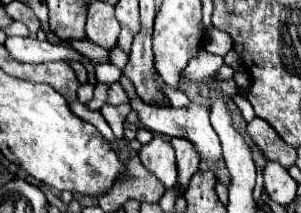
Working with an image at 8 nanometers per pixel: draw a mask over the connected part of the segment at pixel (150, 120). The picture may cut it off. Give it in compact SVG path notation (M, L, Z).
M122 75L119 83L123 86L130 98L130 104L133 106L133 110L139 112L139 120L143 122L143 126L151 132L159 132L159 134L165 134L165 136L181 136L181 138L187 138L195 144L195 148L199 150L199 156L201 160L215 160L219 162L219 168L215 170L215 176L219 182L227 184L229 176L227 176L227 168L221 166L223 164L223 156L219 152L219 138L215 136L215 130L209 122L209 110L205 106L199 106L199 104L189 104L185 108L159 108L159 106L146 105L136 93L136 90L130 80Z

